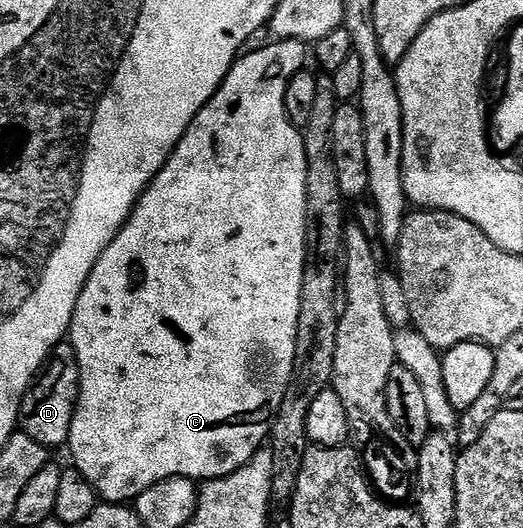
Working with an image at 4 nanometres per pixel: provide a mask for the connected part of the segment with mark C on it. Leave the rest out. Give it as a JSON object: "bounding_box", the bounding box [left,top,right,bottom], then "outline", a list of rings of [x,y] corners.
{"bounding_box":[67,39,307,505],"outline":[[[277,39],[277,40],[276,40],[276,41],[272,41],[272,42],[273,42],[273,43],[269,43],[269,44],[267,44],[267,45],[266,45],[266,47],[261,47],[261,48],[259,48],[259,49],[258,49],[258,51],[253,51],[253,52],[251,52],[251,53],[250,53],[250,55],[248,55],[248,53],[245,53],[245,54],[242,54],[242,55],[241,55],[241,56],[240,56],[240,58],[238,58],[238,60],[237,60],[237,62],[236,62],[236,63],[234,63],[234,65],[233,65],[233,68],[231,68],[231,70],[229,70],[229,72],[228,72],[228,73],[227,73],[227,77],[226,77],[226,78],[225,78],[225,79],[224,79],[224,80],[223,80],[223,82],[222,82],[222,83],[221,83],[221,87],[220,87],[220,88],[218,88],[218,90],[217,90],[217,92],[216,92],[216,93],[215,93],[215,94],[214,94],[214,95],[213,95],[213,96],[212,96],[212,97],[211,97],[211,99],[210,99],[210,101],[209,101],[209,103],[208,103],[208,105],[206,105],[206,107],[205,107],[205,108],[204,108],[204,109],[202,109],[202,111],[200,111],[200,112],[199,112],[199,113],[198,113],[198,114],[197,114],[197,116],[195,116],[195,118],[194,118],[194,119],[193,119],[193,123],[192,123],[192,124],[190,124],[190,126],[189,126],[189,128],[188,128],[188,129],[186,129],[186,130],[185,130],[185,135],[184,135],[184,136],[182,136],[182,138],[181,138],[181,139],[180,139],[180,141],[179,141],[179,142],[178,142],[178,143],[177,143],[177,145],[176,145],[176,147],[174,147],[174,148],[173,148],[173,152],[172,152],[172,153],[171,153],[171,154],[170,154],[170,155],[169,155],[169,159],[168,159],[168,160],[166,160],[166,162],[165,162],[165,163],[164,163],[164,164],[163,164],[163,166],[161,166],[161,172],[159,172],[159,173],[158,173],[158,175],[154,175],[154,177],[153,177],[153,182],[152,182],[152,183],[150,183],[150,184],[149,184],[149,186],[148,186],[148,187],[146,187],[146,188],[145,188],[145,190],[144,190],[144,191],[142,191],[142,192],[141,192],[141,194],[140,194],[140,196],[139,196],[139,198],[138,198],[138,200],[137,200],[137,203],[136,203],[136,205],[134,205],[134,207],[133,207],[133,212],[132,212],[132,213],[130,213],[130,214],[129,214],[129,217],[128,217],[128,219],[126,219],[126,220],[125,220],[125,224],[124,224],[124,225],[123,225],[123,226],[121,226],[121,230],[120,230],[120,231],[118,231],[118,232],[117,232],[117,235],[116,235],[116,236],[115,236],[115,237],[114,237],[114,238],[113,238],[113,239],[112,239],[112,241],[111,241],[111,242],[109,242],[109,244],[108,244],[108,245],[107,245],[107,249],[106,249],[106,250],[105,250],[105,251],[104,251],[104,253],[103,253],[103,254],[101,254],[101,256],[100,256],[100,257],[98,257],[98,259],[97,259],[97,263],[96,263],[96,264],[95,264],[95,266],[94,266],[94,267],[93,267],[93,268],[92,268],[92,269],[91,269],[91,273],[90,273],[90,274],[89,274],[89,276],[88,276],[88,277],[87,277],[87,281],[86,281],[86,282],[85,282],[85,284],[84,284],[84,285],[83,285],[83,289],[82,289],[82,290],[81,290],[81,292],[80,292],[80,293],[79,293],[79,301],[78,301],[78,302],[77,302],[77,304],[76,304],[76,305],[75,305],[75,309],[74,309],[74,310],[73,310],[73,324],[71,324],[71,326],[69,326],[69,330],[68,330],[68,332],[67,332],[67,335],[68,335],[68,338],[69,338],[69,339],[70,339],[70,340],[71,340],[71,339],[72,339],[72,338],[73,338],[73,351],[74,351],[74,353],[75,353],[75,354],[77,354],[77,363],[76,363],[76,359],[75,359],[75,367],[76,367],[76,370],[77,370],[77,371],[78,371],[78,372],[79,372],[79,394],[78,394],[78,397],[77,397],[77,411],[76,411],[76,413],[75,413],[75,414],[74,414],[74,415],[73,415],[73,420],[72,420],[72,421],[71,421],[71,429],[70,429],[70,430],[69,430],[69,442],[68,442],[68,444],[67,444],[67,451],[70,451],[70,453],[71,453],[71,454],[73,454],[73,463],[72,463],[72,466],[73,466],[73,467],[74,467],[74,468],[76,468],[76,470],[78,470],[78,471],[80,471],[80,472],[81,472],[81,476],[83,476],[83,477],[84,477],[84,478],[85,478],[85,480],[86,480],[86,482],[88,482],[88,483],[89,483],[89,484],[90,484],[90,486],[92,486],[92,487],[93,487],[93,490],[94,490],[94,491],[96,491],[96,492],[97,492],[97,494],[98,494],[98,496],[100,496],[100,498],[101,498],[101,499],[102,499],[102,500],[104,500],[104,502],[105,502],[105,503],[116,503],[116,504],[118,504],[118,505],[129,505],[129,504],[132,504],[132,503],[133,503],[133,502],[134,502],[134,501],[136,501],[136,500],[137,500],[137,499],[138,499],[138,498],[139,498],[139,497],[140,497],[140,496],[141,496],[141,494],[143,494],[143,492],[144,492],[144,491],[146,491],[146,490],[147,490],[147,489],[151,489],[151,485],[155,485],[155,484],[156,484],[156,483],[158,483],[158,482],[159,482],[159,481],[163,481],[163,480],[164,480],[164,479],[191,479],[191,480],[194,480],[194,481],[208,481],[208,480],[211,480],[211,479],[225,479],[225,478],[226,478],[226,477],[228,477],[228,475],[230,475],[230,474],[231,474],[231,473],[235,473],[235,472],[236,472],[236,471],[237,471],[237,470],[239,470],[239,469],[240,469],[240,468],[241,468],[241,467],[242,467],[242,466],[243,466],[243,465],[247,465],[247,464],[248,464],[248,463],[250,463],[250,461],[251,461],[251,460],[253,460],[253,455],[254,455],[254,454],[255,454],[255,453],[256,453],[256,451],[257,451],[257,450],[259,450],[259,448],[260,448],[260,447],[261,447],[261,446],[262,446],[262,444],[264,444],[264,443],[261,443],[261,442],[263,442],[263,441],[264,441],[264,439],[266,439],[266,440],[268,440],[268,439],[269,439],[269,438],[270,438],[270,435],[271,435],[271,427],[270,427],[270,424],[272,424],[272,422],[273,422],[273,420],[274,420],[274,418],[275,418],[275,416],[276,416],[276,413],[277,413],[277,408],[278,408],[278,406],[279,406],[279,404],[280,404],[280,402],[281,402],[281,400],[282,400],[282,399],[284,399],[284,397],[285,397],[285,388],[286,388],[286,386],[287,386],[287,376],[288,376],[288,375],[289,375],[289,374],[290,374],[290,371],[291,371],[291,368],[292,368],[292,366],[293,366],[293,358],[294,358],[294,357],[295,357],[295,349],[296,349],[296,348],[297,348],[297,314],[298,314],[298,313],[299,313],[299,309],[300,309],[300,308],[301,308],[301,290],[302,290],[302,289],[303,289],[303,269],[304,269],[304,268],[305,268],[305,253],[306,253],[306,242],[305,242],[305,201],[306,201],[306,199],[305,199],[305,171],[306,171],[306,167],[307,167],[307,157],[306,157],[306,156],[305,156],[305,153],[304,153],[304,149],[303,149],[303,147],[302,147],[302,146],[301,146],[301,145],[295,145],[295,147],[292,147],[292,145],[291,145],[291,144],[289,144],[289,143],[285,143],[285,134],[287,134],[287,133],[288,133],[288,131],[291,131],[291,124],[290,124],[290,121],[289,121],[289,117],[288,117],[288,115],[286,115],[286,114],[285,114],[285,90],[286,90],[286,89],[288,89],[288,88],[289,88],[289,82],[291,82],[291,80],[293,80],[293,76],[294,76],[294,75],[296,75],[296,74],[297,74],[297,72],[298,72],[298,71],[300,71],[300,70],[302,70],[302,68],[304,68],[304,67],[305,67],[305,66],[306,66],[306,63],[307,63],[307,47],[306,47],[306,44],[304,44],[304,43],[302,43],[302,42],[301,42],[301,40],[300,40],[300,39]]]}

